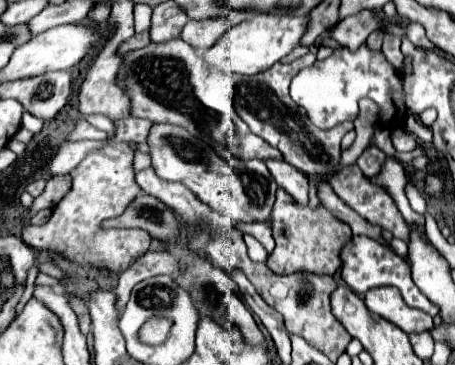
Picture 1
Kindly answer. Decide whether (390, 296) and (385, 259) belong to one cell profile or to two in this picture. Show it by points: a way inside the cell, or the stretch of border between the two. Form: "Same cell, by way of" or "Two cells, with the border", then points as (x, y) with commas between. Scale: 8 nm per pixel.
Two cells, with the border (362, 295), (366, 294), (370, 289), (375, 289), (376, 287), (394, 286), (400, 290), (400, 293), (402, 294), (404, 301), (410, 307), (425, 312)

